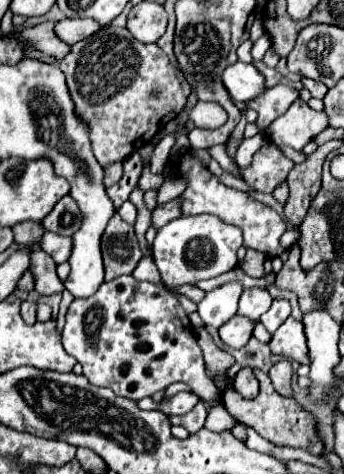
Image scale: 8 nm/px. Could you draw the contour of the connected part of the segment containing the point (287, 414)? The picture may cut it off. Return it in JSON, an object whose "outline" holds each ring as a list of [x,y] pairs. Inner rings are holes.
{"outline":[[[254,368],[253,372],[260,383],[260,394],[252,400],[244,400],[236,390],[226,390],[224,392],[224,404],[226,410],[230,414],[234,414],[236,418],[240,418],[244,424],[252,426],[262,438],[274,442],[276,446],[292,446],[292,448],[302,448],[308,450],[310,454],[320,456],[322,450],[322,440],[316,434],[316,424],[312,420],[310,414],[306,414],[294,398],[284,398],[280,394],[276,394],[276,390],[272,388],[272,382],[268,378],[268,374]]]}

